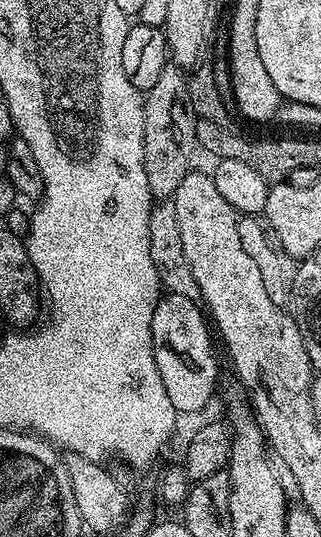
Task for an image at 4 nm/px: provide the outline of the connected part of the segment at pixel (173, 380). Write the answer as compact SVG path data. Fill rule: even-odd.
M175 292L172 296L160 295L153 310L153 358L157 362L157 374L161 374L161 382L165 382L165 394L169 394L169 402L173 402L179 414L201 411L210 402L219 380L216 341L204 309L196 304Z

